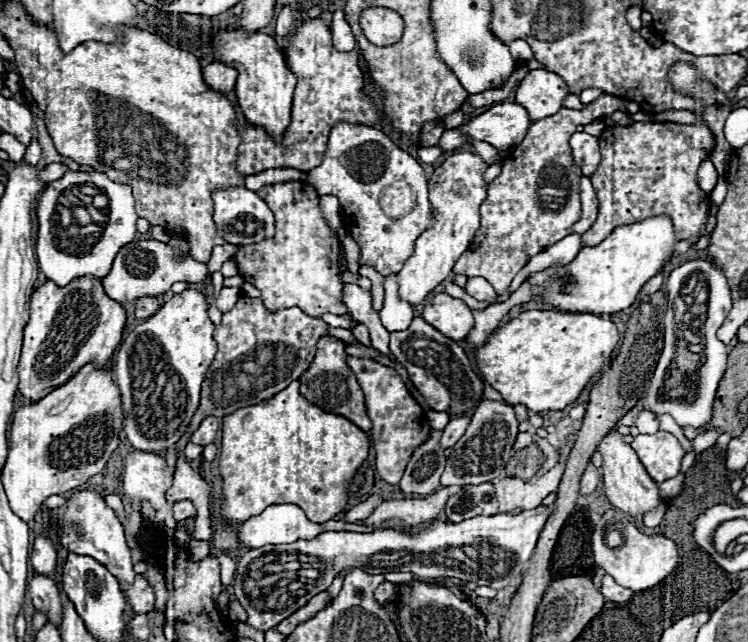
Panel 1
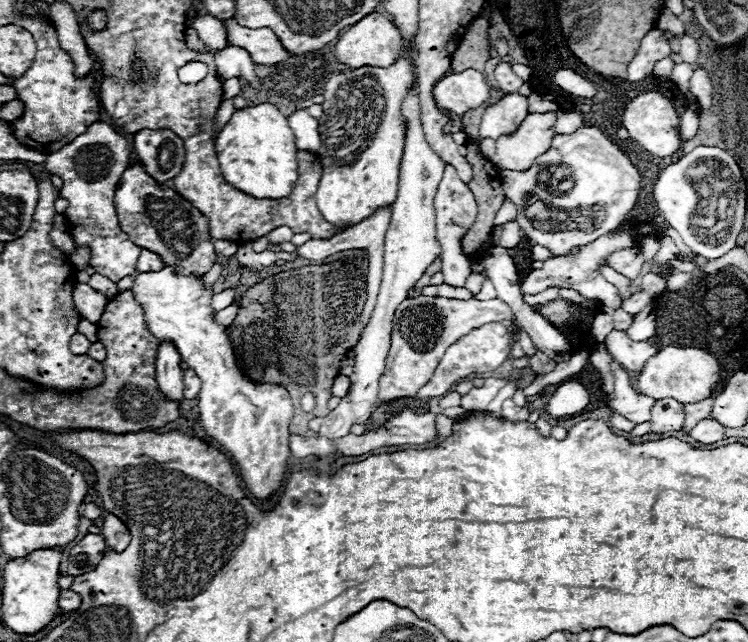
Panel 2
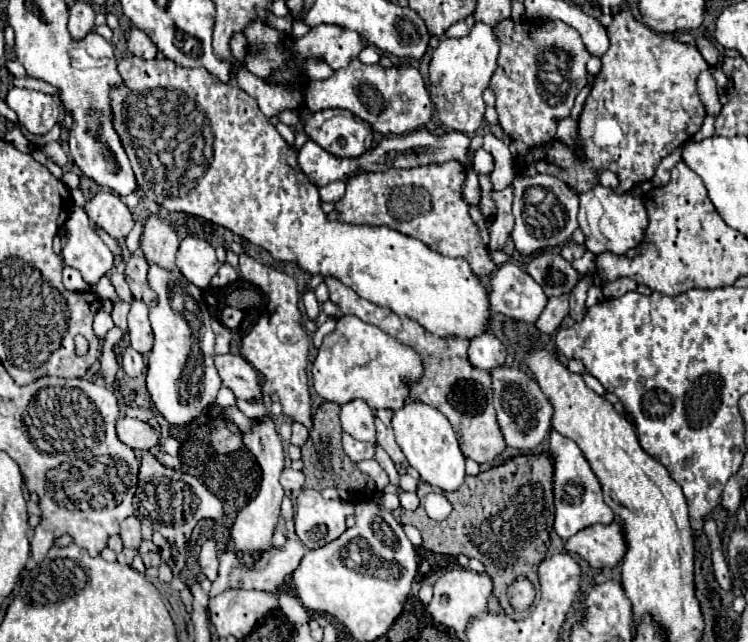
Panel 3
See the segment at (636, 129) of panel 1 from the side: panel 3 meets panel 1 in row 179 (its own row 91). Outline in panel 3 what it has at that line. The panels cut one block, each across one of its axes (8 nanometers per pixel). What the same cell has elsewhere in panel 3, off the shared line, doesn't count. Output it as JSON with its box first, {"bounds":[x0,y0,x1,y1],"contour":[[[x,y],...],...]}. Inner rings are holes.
{"bounds":[514,10,710,194],"contour":[[[630,10],[618,12],[606,32],[610,38],[610,48],[602,56],[602,70],[596,74],[594,86],[580,114],[578,142],[586,156],[584,162],[578,162],[568,146],[552,140],[550,162],[548,144],[532,148],[524,158],[514,158],[516,174],[552,174],[564,180],[576,192],[586,192],[598,184],[596,170],[606,168],[612,170],[620,180],[616,192],[624,194],[636,184],[650,180],[660,160],[700,130],[706,110],[696,92],[696,78],[710,66],[698,48],[694,44],[680,44],[672,38],[654,34],[650,28],[638,22]],[[600,118],[614,118],[620,124],[624,142],[620,142],[616,148],[600,148],[594,144],[594,126]]]}

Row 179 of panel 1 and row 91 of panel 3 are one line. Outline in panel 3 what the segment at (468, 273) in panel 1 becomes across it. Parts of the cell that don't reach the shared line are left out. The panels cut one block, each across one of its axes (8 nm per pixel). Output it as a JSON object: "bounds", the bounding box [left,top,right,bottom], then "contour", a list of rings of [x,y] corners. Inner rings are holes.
{"bounds":[490,20,590,148],"contour":[[[504,20],[498,26],[494,26],[494,30],[496,30],[498,40],[502,42],[498,70],[494,72],[492,82],[490,82],[492,90],[496,90],[498,122],[510,140],[520,140],[528,148],[544,146],[554,140],[558,122],[570,116],[576,94],[586,86],[586,76],[588,76],[586,62],[588,62],[590,54],[588,54],[586,46],[582,44],[578,30],[564,24],[562,20],[522,22],[522,24],[514,24],[512,20]]]}

